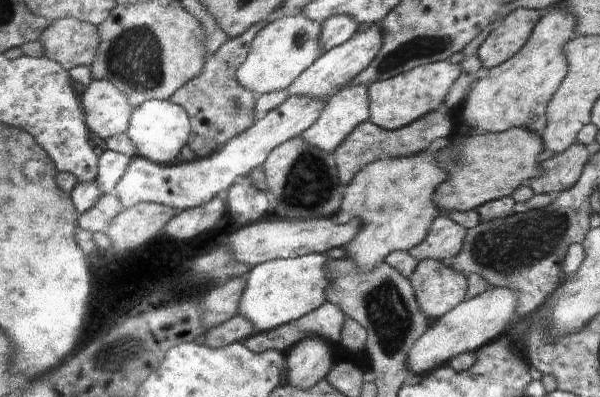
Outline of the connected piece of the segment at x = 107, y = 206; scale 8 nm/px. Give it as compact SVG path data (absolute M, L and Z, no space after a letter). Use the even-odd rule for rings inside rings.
M116 192L108 193L96 207L81 216L81 228L93 233L108 234L114 219L125 209Z

